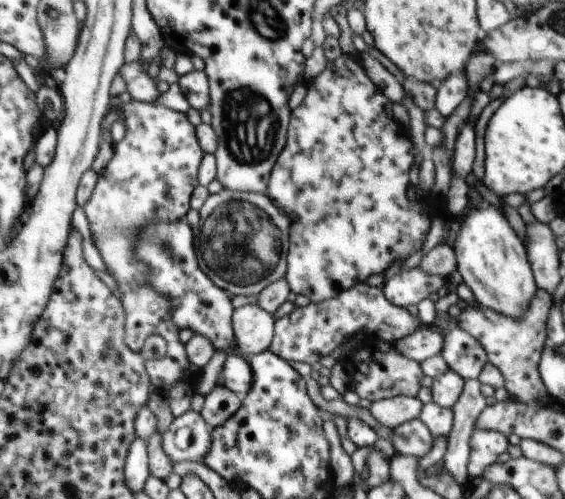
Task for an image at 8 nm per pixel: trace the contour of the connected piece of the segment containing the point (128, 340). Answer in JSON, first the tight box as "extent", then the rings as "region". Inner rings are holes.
{"extent":[84,101,204,396],"region":[[[129,101],[121,107],[126,122],[125,137],[113,146],[113,157],[104,169],[96,173],[97,182],[89,199],[84,206],[92,238],[99,254],[103,258],[107,269],[115,278],[126,314],[124,326],[124,343],[133,352],[141,352],[145,341],[152,335],[162,337],[167,344],[167,354],[162,359],[149,359],[144,365],[152,382],[152,388],[167,396],[173,385],[187,374],[193,377],[195,370],[191,369],[187,360],[184,345],[179,340],[179,329],[172,321],[172,308],[170,302],[157,294],[146,285],[146,266],[134,259],[134,239],[144,226],[150,222],[173,222],[181,220],[190,210],[190,198],[198,183],[198,168],[204,157],[196,137],[196,127],[189,123],[184,113],[173,111],[163,105],[148,102]]]}

